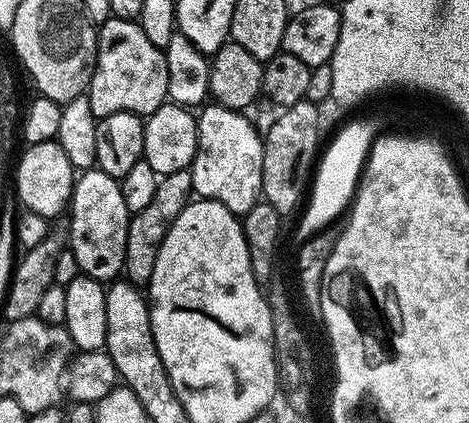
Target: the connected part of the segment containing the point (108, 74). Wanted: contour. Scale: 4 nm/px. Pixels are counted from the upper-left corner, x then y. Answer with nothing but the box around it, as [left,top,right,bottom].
[85,16,169,119]

